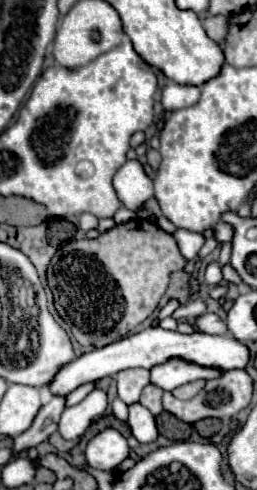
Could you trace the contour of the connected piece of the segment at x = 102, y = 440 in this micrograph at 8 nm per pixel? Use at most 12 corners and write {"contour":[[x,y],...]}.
{"contour":[[105,429],[85,449],[87,465],[113,471],[129,455],[127,439]]}

